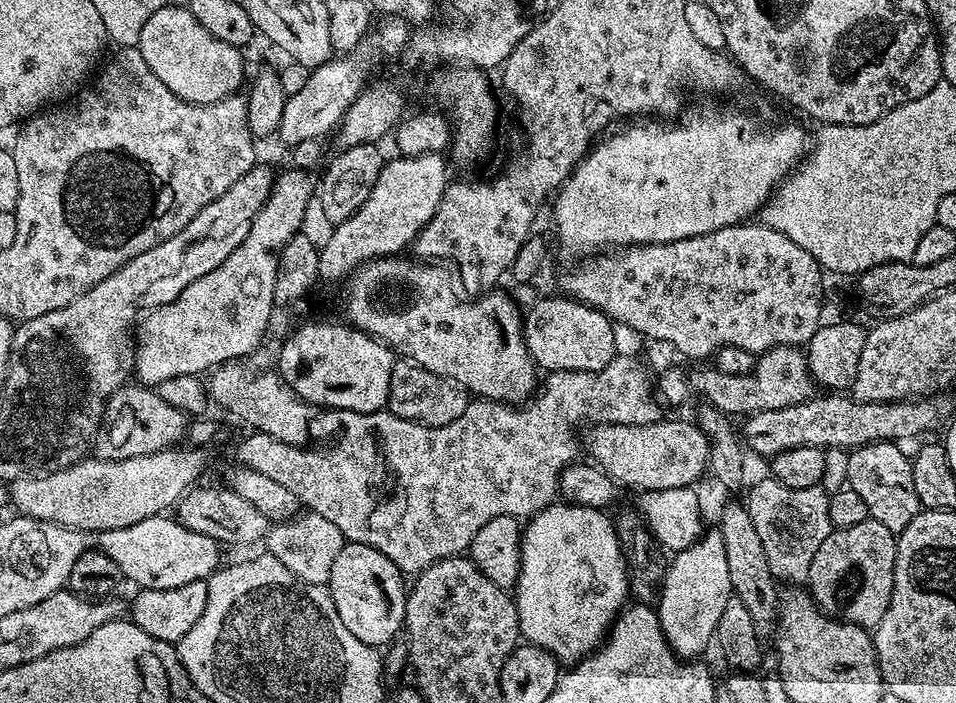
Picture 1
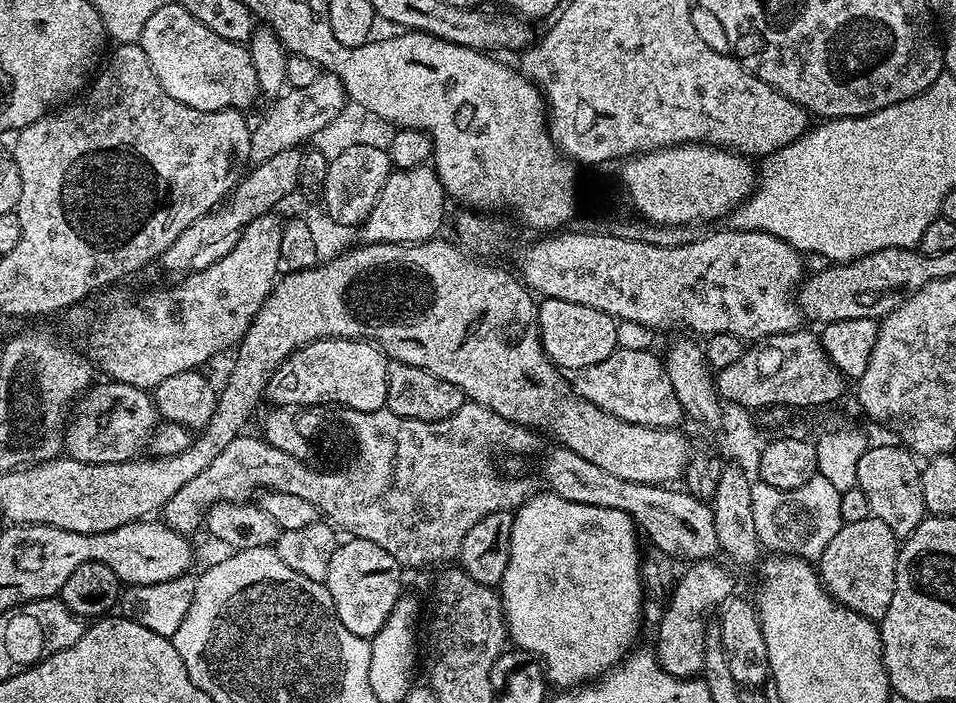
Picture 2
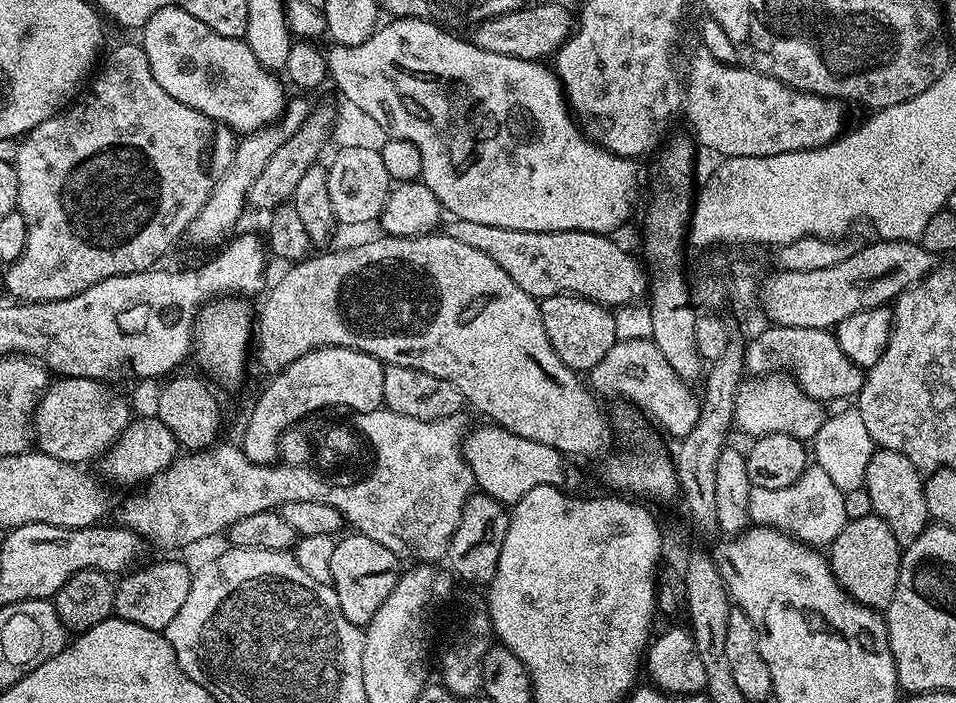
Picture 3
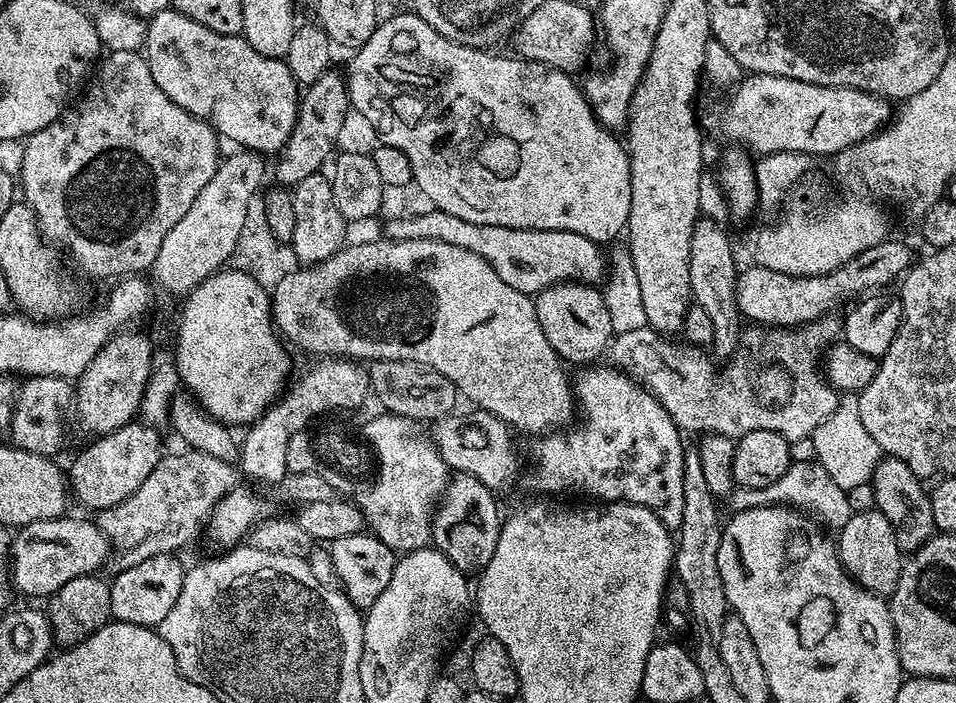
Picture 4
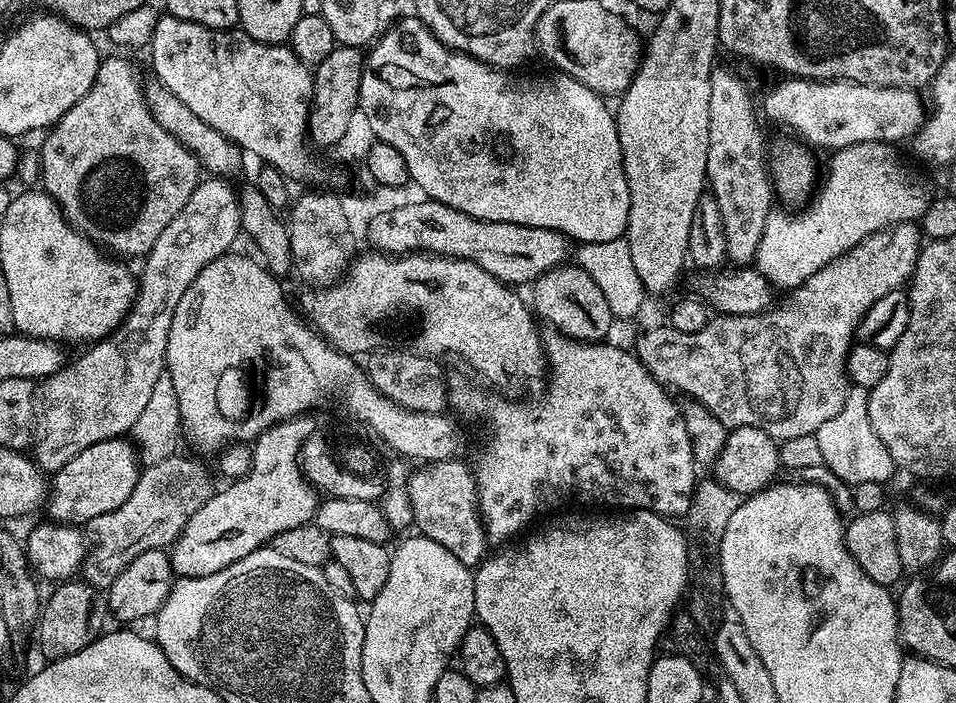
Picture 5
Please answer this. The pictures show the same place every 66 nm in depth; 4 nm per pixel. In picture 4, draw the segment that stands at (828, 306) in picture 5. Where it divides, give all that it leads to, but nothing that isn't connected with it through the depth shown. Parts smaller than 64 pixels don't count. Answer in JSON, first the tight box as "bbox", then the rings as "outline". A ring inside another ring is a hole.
{"bbox":[610,314,841,442],"outline":[[[825,314],[819,320],[791,328],[749,328],[752,329],[743,333],[742,347],[723,365],[724,372],[716,373],[713,357],[703,347],[687,342],[675,344],[675,339],[661,336],[647,326],[615,333],[610,345],[611,363],[654,394],[681,433],[712,433],[739,438],[754,430],[774,430],[774,434],[782,434],[790,442],[807,441],[836,409],[838,393],[822,375],[821,364],[822,353],[841,335],[841,321],[835,320],[832,314]]]}

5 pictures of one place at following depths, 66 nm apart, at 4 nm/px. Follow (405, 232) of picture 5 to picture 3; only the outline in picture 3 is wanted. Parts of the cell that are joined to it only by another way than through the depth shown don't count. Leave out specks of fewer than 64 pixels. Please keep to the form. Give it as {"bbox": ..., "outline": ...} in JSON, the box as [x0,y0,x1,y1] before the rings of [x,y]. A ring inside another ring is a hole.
{"bbox":[446,219,650,310],"outline":[[[453,219],[446,235],[482,250],[526,290],[526,294],[543,298],[567,292],[603,304],[609,310],[632,306],[645,299],[650,287],[650,276],[624,248],[612,241],[613,237],[599,232],[527,232],[506,230],[502,226],[482,226],[482,222]]]}

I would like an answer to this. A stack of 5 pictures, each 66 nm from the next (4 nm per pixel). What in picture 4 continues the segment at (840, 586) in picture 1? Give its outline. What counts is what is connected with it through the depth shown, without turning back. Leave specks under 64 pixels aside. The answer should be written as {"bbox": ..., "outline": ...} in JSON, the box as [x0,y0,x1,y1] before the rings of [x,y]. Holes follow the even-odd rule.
{"bbox":[835,511,904,597],"outline":[[[880,511],[851,513],[849,521],[838,528],[838,539],[835,541],[836,552],[840,555],[842,566],[847,570],[848,575],[866,591],[872,592],[875,596],[891,597],[892,591],[898,586],[900,571],[904,569],[904,560],[899,546],[895,541],[894,529]]]}

